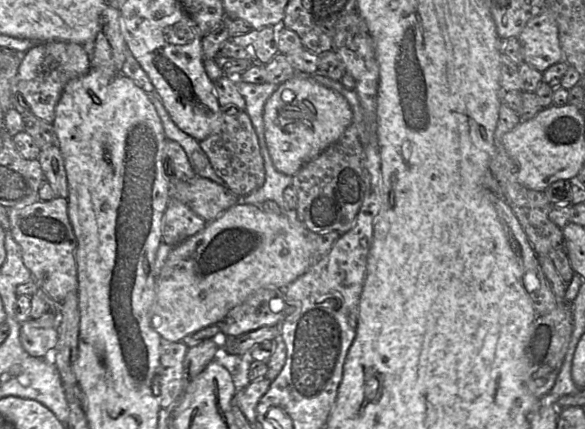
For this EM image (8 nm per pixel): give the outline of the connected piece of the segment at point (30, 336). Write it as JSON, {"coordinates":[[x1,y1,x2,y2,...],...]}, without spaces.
{"coordinates":[[27,319,20,324,20,341,29,355,50,358,58,341,58,327,35,327]]}

